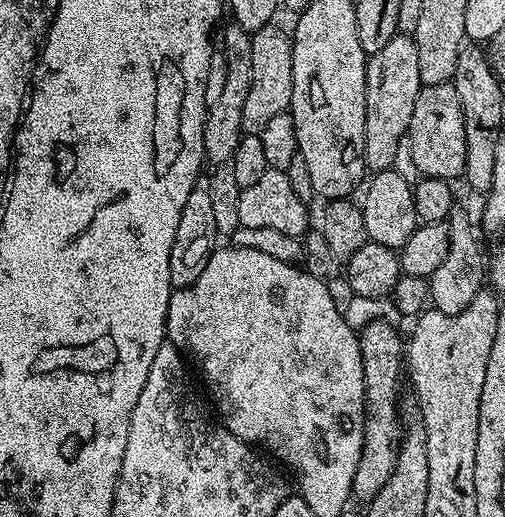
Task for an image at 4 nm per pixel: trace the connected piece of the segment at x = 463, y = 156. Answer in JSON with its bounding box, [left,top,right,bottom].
[409,81,467,182]

